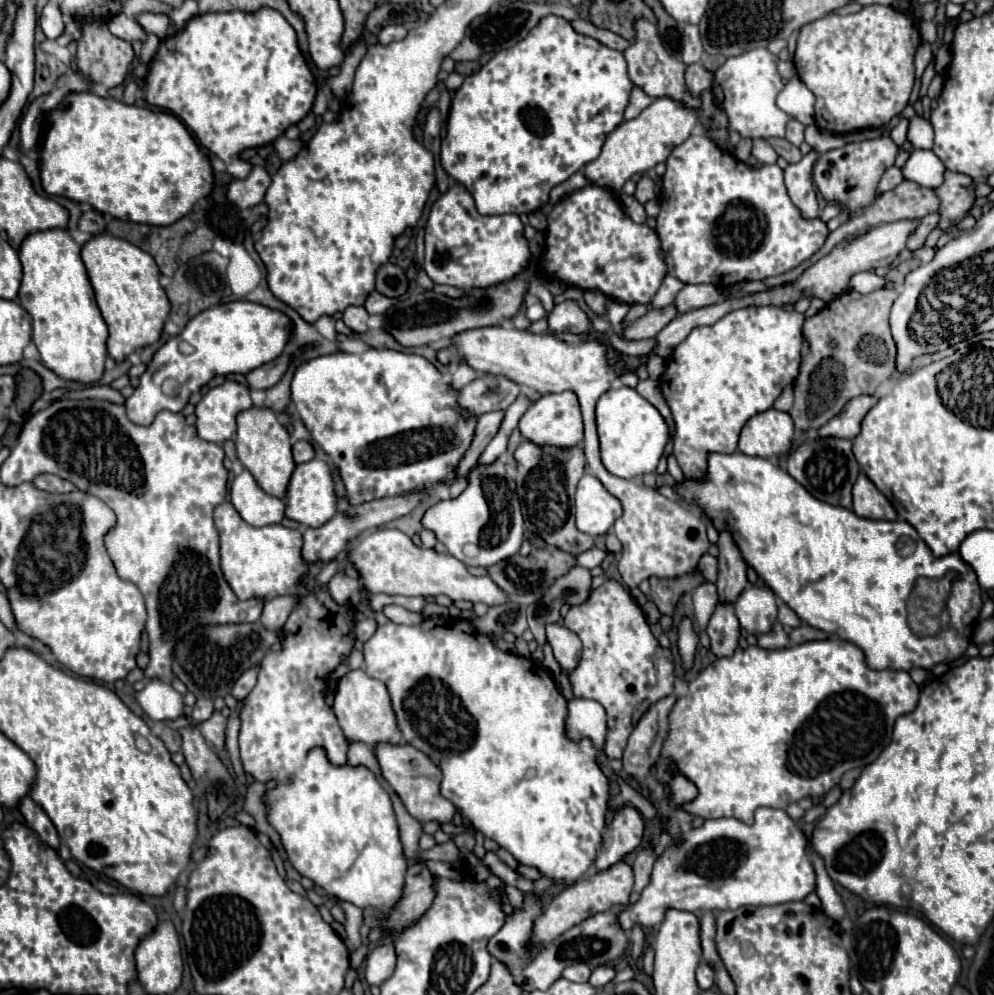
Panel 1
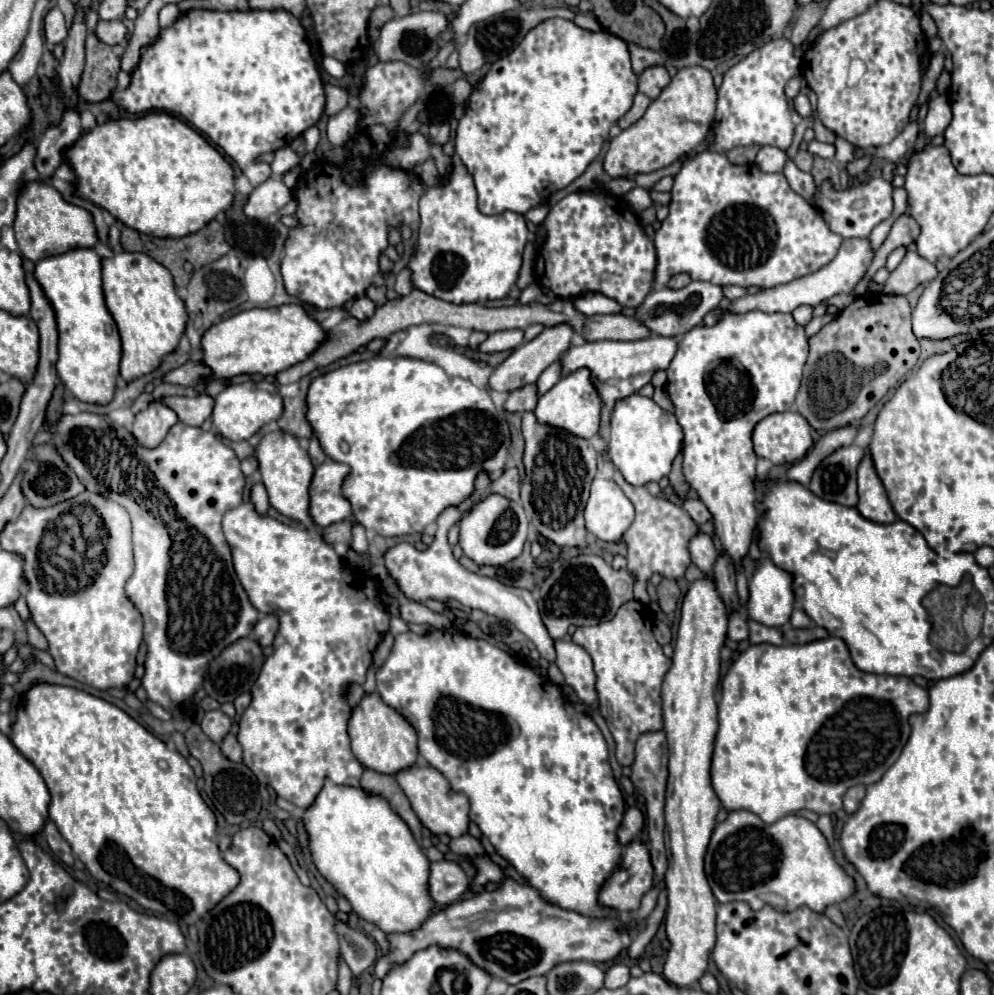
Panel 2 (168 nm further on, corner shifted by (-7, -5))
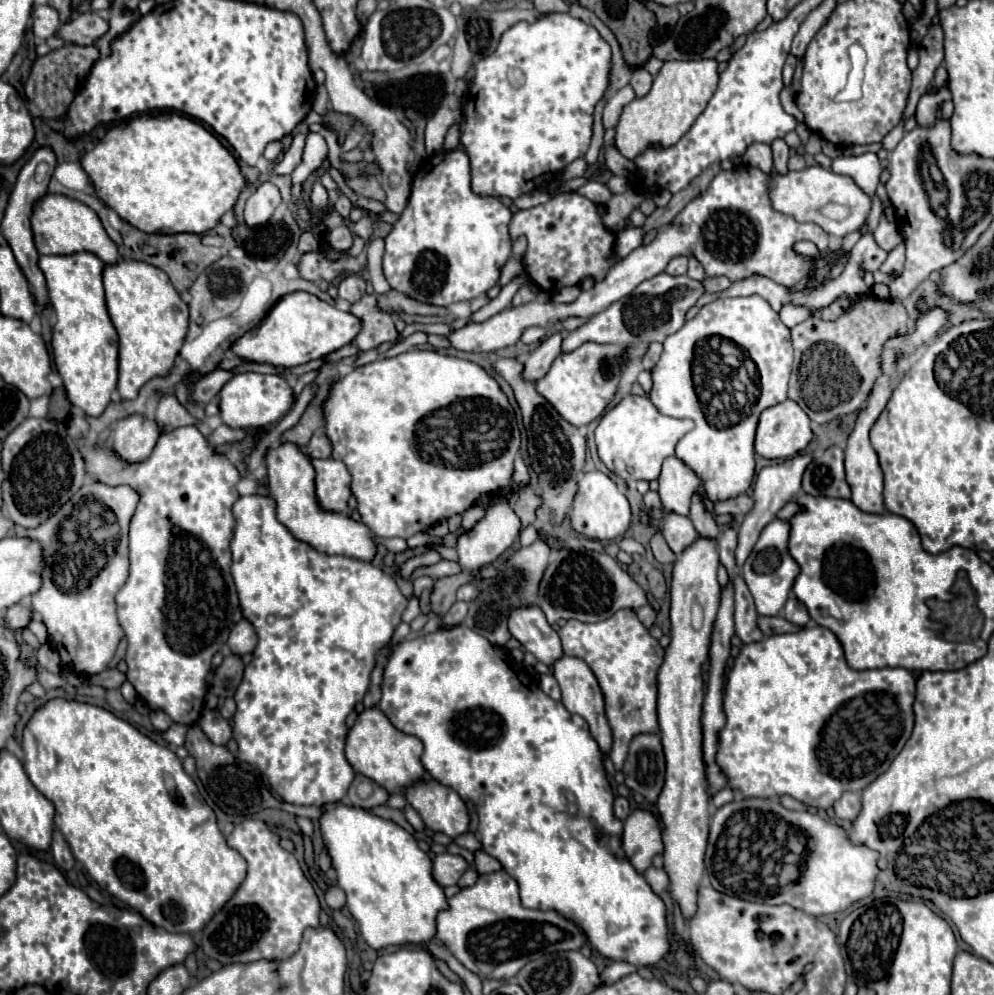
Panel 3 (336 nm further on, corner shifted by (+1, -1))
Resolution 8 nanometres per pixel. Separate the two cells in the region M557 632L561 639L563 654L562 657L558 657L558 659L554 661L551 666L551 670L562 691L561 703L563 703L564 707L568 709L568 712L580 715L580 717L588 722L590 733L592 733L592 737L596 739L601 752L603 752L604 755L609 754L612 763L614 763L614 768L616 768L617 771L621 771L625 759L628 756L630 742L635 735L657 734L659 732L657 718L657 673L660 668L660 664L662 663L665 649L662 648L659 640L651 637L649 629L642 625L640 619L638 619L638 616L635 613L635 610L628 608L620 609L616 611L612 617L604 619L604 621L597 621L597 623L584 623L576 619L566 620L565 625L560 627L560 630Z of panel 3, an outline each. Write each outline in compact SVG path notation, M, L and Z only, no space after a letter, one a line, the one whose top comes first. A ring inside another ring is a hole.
M620 609L597 623L584 623L576 619L566 620L565 625L557 631L560 636L563 654L577 656L592 669L605 701L605 714L612 730L613 742L609 757L614 768L621 771L628 756L629 745L635 735L657 734L659 732L657 718L657 673L662 663L665 649L654 637L649 629L642 625L640 619L632 609Z
M562 654L562 657L558 657L554 661L551 670L562 691L561 703L568 709L568 712L580 715L580 717L588 722L590 733L596 739L601 752L604 755L608 755L609 751L611 751L613 735L605 714L603 693L592 669L588 667L582 658Z

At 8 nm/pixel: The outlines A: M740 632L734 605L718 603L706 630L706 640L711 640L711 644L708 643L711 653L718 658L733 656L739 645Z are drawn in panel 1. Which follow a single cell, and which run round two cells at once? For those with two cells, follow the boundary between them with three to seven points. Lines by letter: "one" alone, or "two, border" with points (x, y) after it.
A: one

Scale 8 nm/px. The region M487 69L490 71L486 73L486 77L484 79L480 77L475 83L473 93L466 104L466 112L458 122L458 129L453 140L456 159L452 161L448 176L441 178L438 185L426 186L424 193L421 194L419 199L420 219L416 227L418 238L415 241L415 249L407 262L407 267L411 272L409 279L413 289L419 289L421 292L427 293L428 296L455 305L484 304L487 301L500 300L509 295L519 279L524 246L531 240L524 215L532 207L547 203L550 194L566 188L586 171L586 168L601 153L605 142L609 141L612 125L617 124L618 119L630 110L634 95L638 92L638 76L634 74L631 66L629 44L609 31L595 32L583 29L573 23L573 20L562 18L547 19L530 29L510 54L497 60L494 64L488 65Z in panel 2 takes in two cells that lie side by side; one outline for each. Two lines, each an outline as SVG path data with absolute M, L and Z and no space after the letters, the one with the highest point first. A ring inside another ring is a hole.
M562 18L547 19L547 21L542 21L530 29L510 54L497 60L494 64L488 65L487 69L490 71L486 73L486 77L484 79L480 77L474 85L473 93L466 104L466 112L458 122L458 129L453 140L455 157L472 174L477 192L478 209L486 215L514 211L514 213L521 213L524 216L532 207L547 203L550 194L566 188L567 185L578 179L601 153L603 145L609 141L612 125L617 124L618 119L630 110L634 95L638 92L638 76L634 74L631 66L629 44L609 31L595 32L583 29L583 27L573 23L573 20Z
M458 159L452 161L448 176L441 178L439 182L438 185L426 186L419 199L420 219L416 227L418 238L407 262L413 289L455 305L484 304L507 297L519 279L524 246L531 240L526 219L521 213L514 211L496 215L481 213L472 174Z

